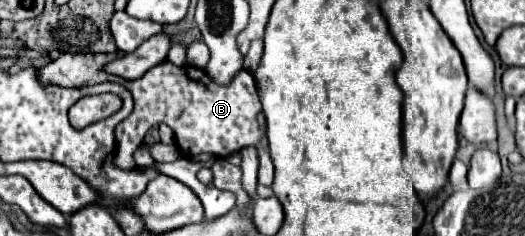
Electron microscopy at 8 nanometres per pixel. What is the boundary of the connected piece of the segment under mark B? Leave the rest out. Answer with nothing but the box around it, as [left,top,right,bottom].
[114,60,262,170]

